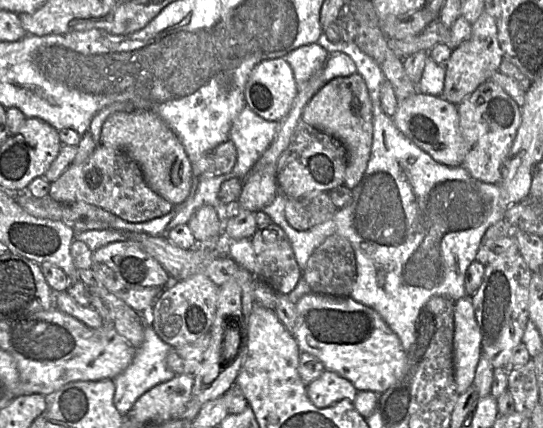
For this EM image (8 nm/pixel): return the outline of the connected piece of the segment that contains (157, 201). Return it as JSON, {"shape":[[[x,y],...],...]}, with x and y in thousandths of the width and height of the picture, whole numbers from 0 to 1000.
{"shape":[[[188,336],[177,341],[160,374],[131,383],[96,425],[90,458],[112,477],[155,472],[175,479],[245,521],[302,505],[320,484],[273,435],[256,386],[243,369],[227,353]]]}

